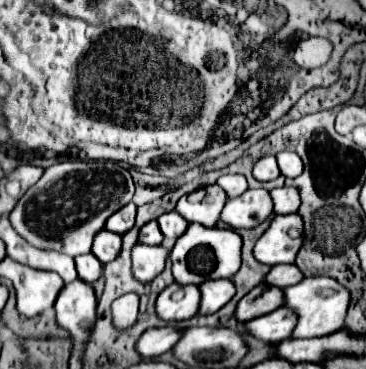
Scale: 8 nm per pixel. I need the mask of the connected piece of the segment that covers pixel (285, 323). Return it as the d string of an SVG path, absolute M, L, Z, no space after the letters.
M281 306L275 312L269 312L265 316L247 322L245 328L257 340L263 340L267 344L275 344L275 342L279 344L281 340L291 336L295 328L295 314L287 306Z

